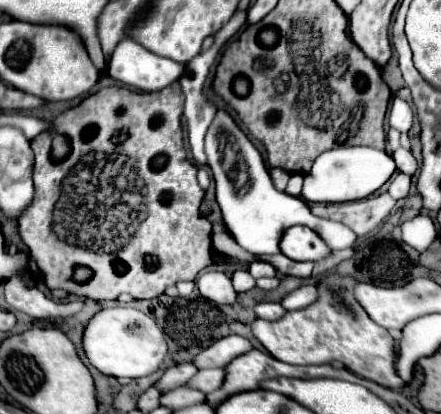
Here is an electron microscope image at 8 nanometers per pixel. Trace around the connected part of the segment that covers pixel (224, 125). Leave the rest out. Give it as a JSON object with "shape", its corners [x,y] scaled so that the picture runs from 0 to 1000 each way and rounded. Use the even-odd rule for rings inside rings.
{"shape":[[[497,266],[465,324],[465,372],[469,396],[483,411],[483,430],[492,444],[492,488],[506,512],[506,536],[537,580],[546,599],[556,599],[569,614],[628,614],[633,609],[633,580],[642,560],[669,541],[701,546],[710,560],[728,565],[737,589],[751,604],[778,604],[796,599],[805,585],[805,560],[787,551],[773,536],[732,531],[705,517],[692,483],[655,473],[646,464],[628,464],[619,454],[610,411],[583,367],[583,357],[569,348],[569,338],[537,309],[533,290],[519,280],[519,271]],[[515,353],[526,353],[531,367],[519,367]],[[551,403],[558,411],[551,415]],[[524,435],[531,442],[524,444]]]}

